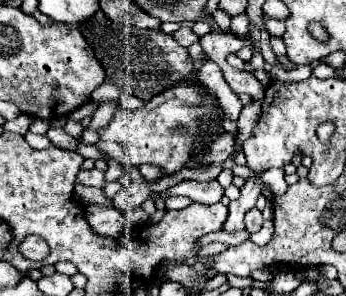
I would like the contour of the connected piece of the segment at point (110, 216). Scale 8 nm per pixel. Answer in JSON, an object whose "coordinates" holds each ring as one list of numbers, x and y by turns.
{"coordinates":[[87,206,85,208,85,216,87,222,91,226,91,230,99,236,107,236,107,238,117,238,117,220,123,224,125,218,115,210,115,208,101,208,101,206]]}

